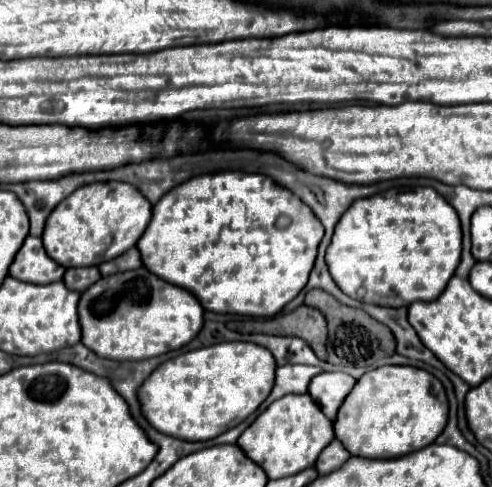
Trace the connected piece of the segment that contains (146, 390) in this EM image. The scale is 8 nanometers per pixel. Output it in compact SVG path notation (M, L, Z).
M221 342L185 352L163 362L137 390L147 422L173 438L203 442L229 430L253 414L269 396L275 378L275 358L259 344Z

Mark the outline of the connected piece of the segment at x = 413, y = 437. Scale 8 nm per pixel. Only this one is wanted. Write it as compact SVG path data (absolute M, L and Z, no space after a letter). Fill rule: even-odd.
M381 366L365 372L347 394L335 418L335 438L351 456L387 458L421 450L435 442L447 422L443 384L425 370L411 366Z

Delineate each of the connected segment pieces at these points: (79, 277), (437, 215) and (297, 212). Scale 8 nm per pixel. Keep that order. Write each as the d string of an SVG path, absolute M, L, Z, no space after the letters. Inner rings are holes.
M89 266L89 268L69 268L63 276L63 282L69 290L77 290L77 292L83 292L87 290L93 282L97 282L101 278L99 270L95 266Z
M433 188L397 190L355 200L335 226L335 234L325 254L327 268L335 284L351 298L377 306L409 306L417 300L431 302L447 286L461 258L461 224L453 206Z
M215 172L193 176L161 196L153 206L153 218L139 238L137 250L147 270L153 270L165 282L189 290L209 312L273 316L305 288L321 238L323 226L309 206L271 178L263 174ZM283 214L289 214L291 224L277 228L275 220Z

